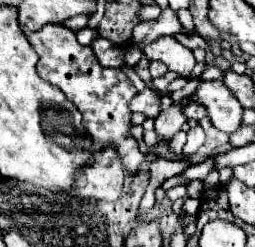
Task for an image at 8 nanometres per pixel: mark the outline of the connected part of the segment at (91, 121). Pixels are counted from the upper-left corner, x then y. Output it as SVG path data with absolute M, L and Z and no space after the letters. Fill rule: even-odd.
M47 24L39 32L27 32L27 40L39 54L39 76L59 86L61 92L65 92L65 96L77 106L77 110L83 114L83 128L91 140L101 144L101 148L115 148L125 168L135 174L143 162L143 154L139 152L137 140L131 134L133 124L129 102L137 90L127 74L123 74L123 70L101 66L93 48L79 44L75 32L63 24Z

